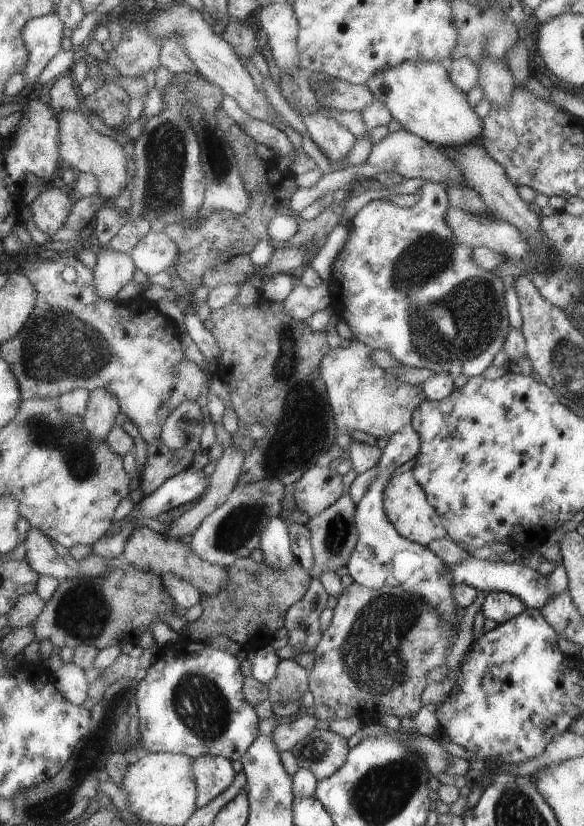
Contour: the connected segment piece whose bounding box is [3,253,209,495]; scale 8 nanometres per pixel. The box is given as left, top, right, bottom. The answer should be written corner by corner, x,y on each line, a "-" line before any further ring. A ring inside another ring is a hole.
64,254
58,260
29,259
21,265
24,274
38,292
38,300
27,324
15,337
3,345
3,357
18,379
24,399
52,399
74,388
92,391
106,389
114,395
119,409
138,428
148,444
148,455
140,478
140,489
147,495
166,480
186,470
192,464
194,451
171,449
161,439
161,428
170,413
183,402
195,402
208,414
209,378
200,365
184,356
181,332
174,321
142,294
126,301
107,301
95,293
95,277
74,254

